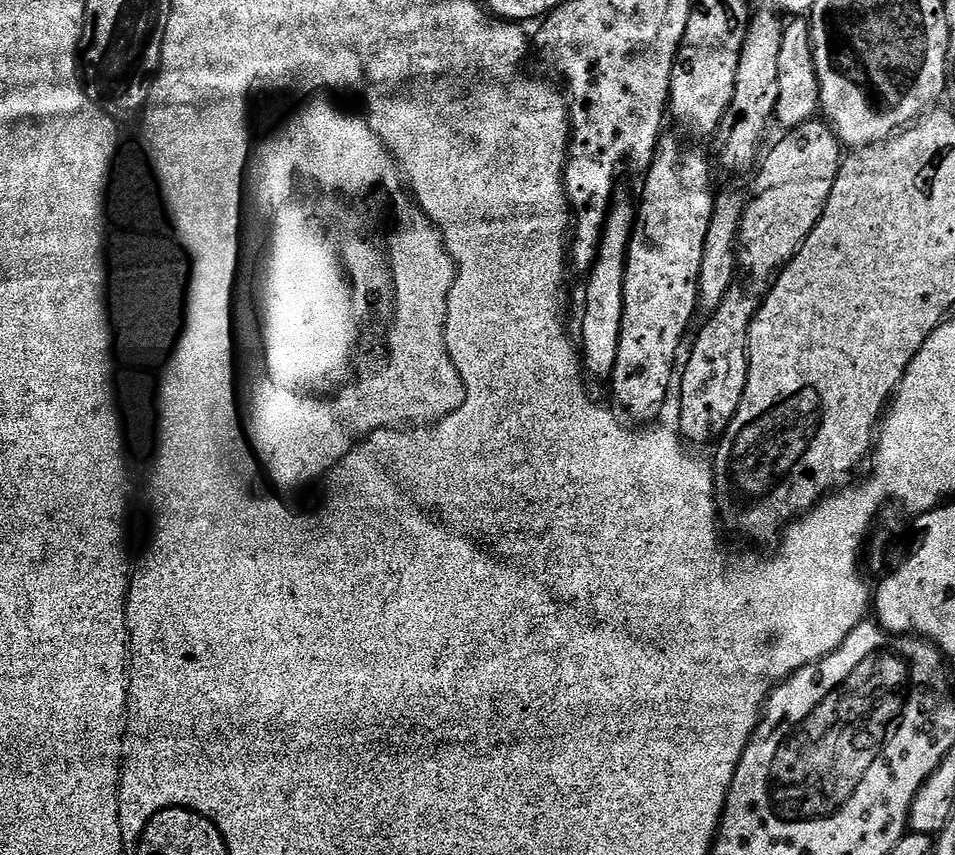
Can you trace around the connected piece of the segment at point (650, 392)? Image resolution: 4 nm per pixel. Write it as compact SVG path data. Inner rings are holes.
M665 139L646 176L648 182L644 188L644 201L638 204L638 219L628 247L628 265L624 267L622 334L616 367L610 373L612 392L617 402L636 420L654 419L668 400L680 343L692 324L692 315L698 312L702 254L712 212L716 208L708 160L700 152L683 152L674 141Z

